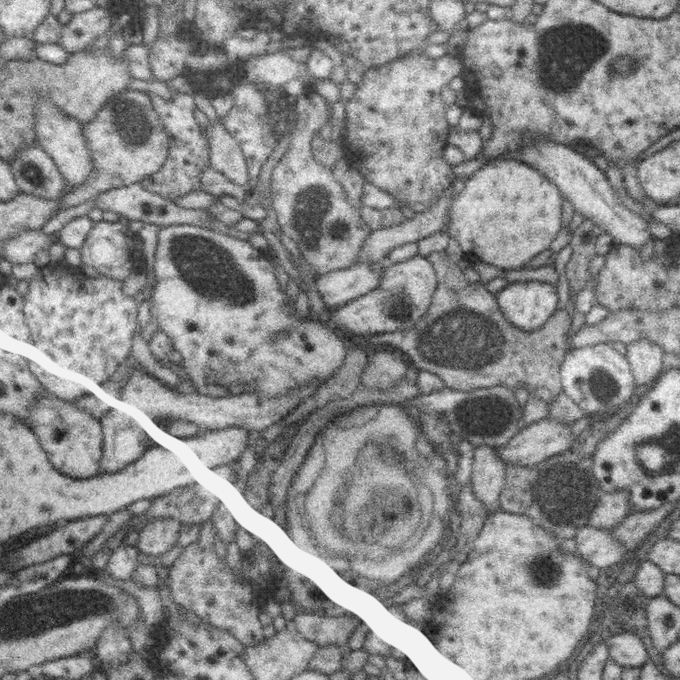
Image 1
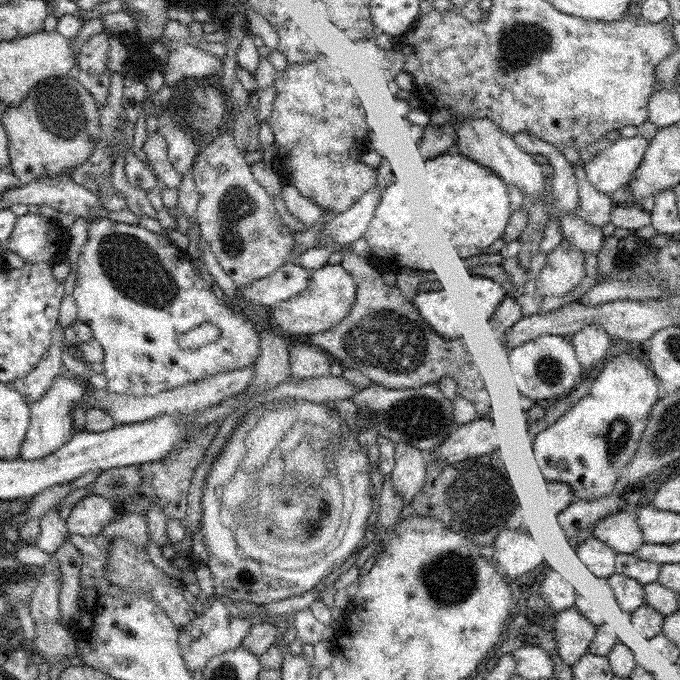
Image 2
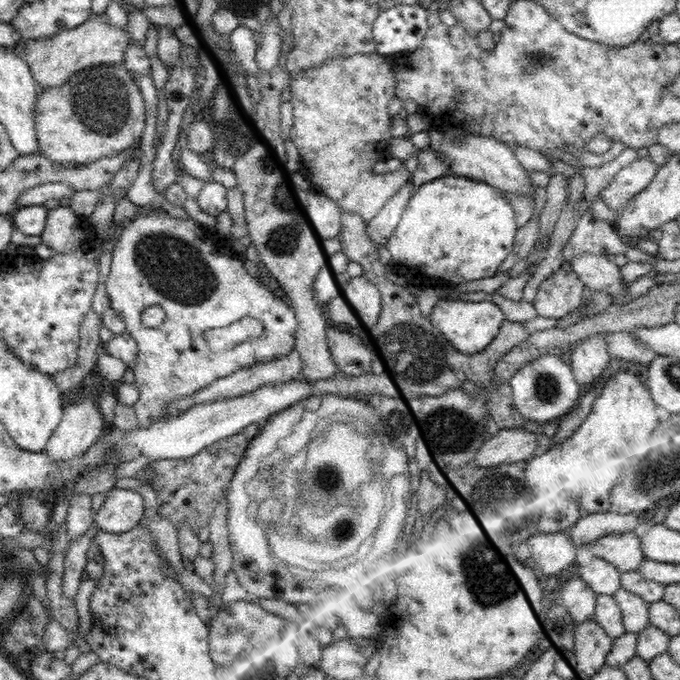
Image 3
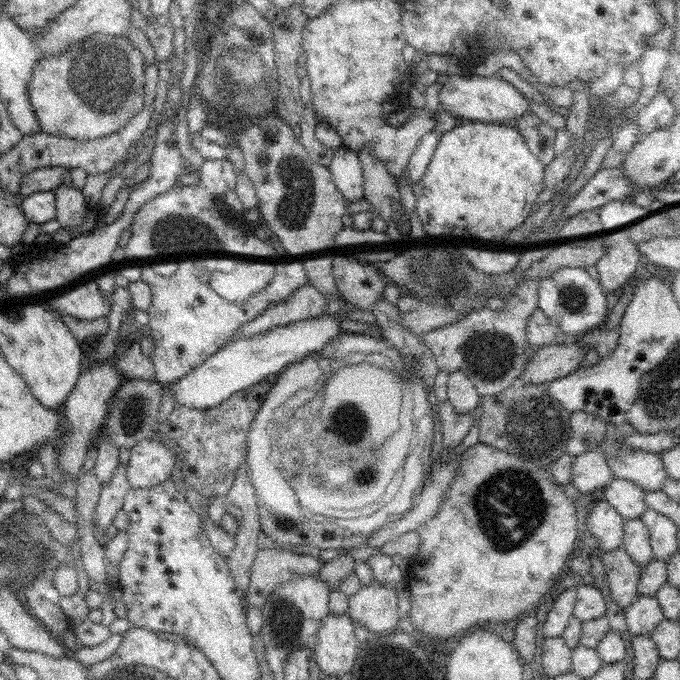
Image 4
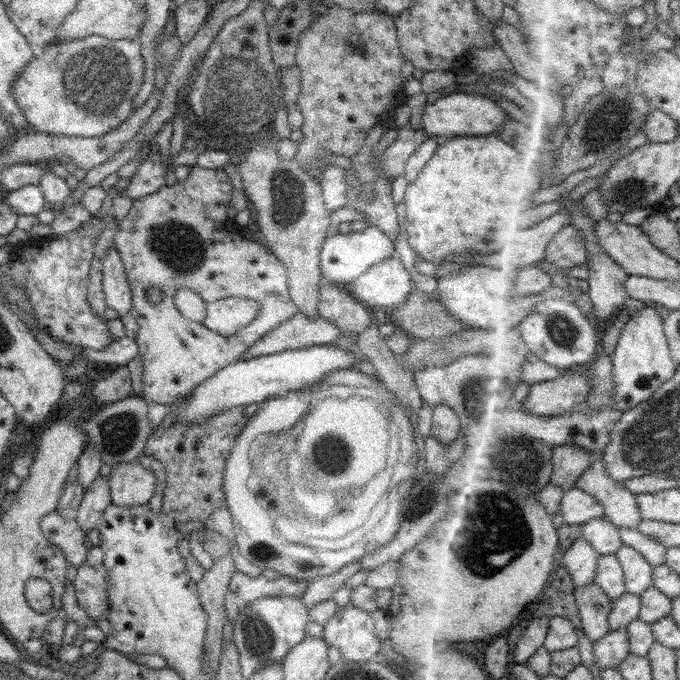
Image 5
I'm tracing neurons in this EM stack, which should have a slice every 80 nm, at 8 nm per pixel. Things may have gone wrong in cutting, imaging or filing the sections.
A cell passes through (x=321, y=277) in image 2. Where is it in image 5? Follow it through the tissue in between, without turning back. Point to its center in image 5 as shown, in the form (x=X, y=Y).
(x=387, y=285)

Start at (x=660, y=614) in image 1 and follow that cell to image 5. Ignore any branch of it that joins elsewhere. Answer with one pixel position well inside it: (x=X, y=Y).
(x=594, y=607)

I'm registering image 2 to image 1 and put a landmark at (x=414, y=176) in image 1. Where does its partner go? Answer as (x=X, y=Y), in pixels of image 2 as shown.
(x=335, y=182)

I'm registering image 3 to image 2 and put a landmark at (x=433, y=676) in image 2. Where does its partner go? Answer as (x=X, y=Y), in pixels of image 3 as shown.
(x=477, y=669)

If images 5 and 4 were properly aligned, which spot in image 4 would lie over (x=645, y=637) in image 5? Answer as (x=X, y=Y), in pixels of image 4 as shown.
(x=670, y=605)

